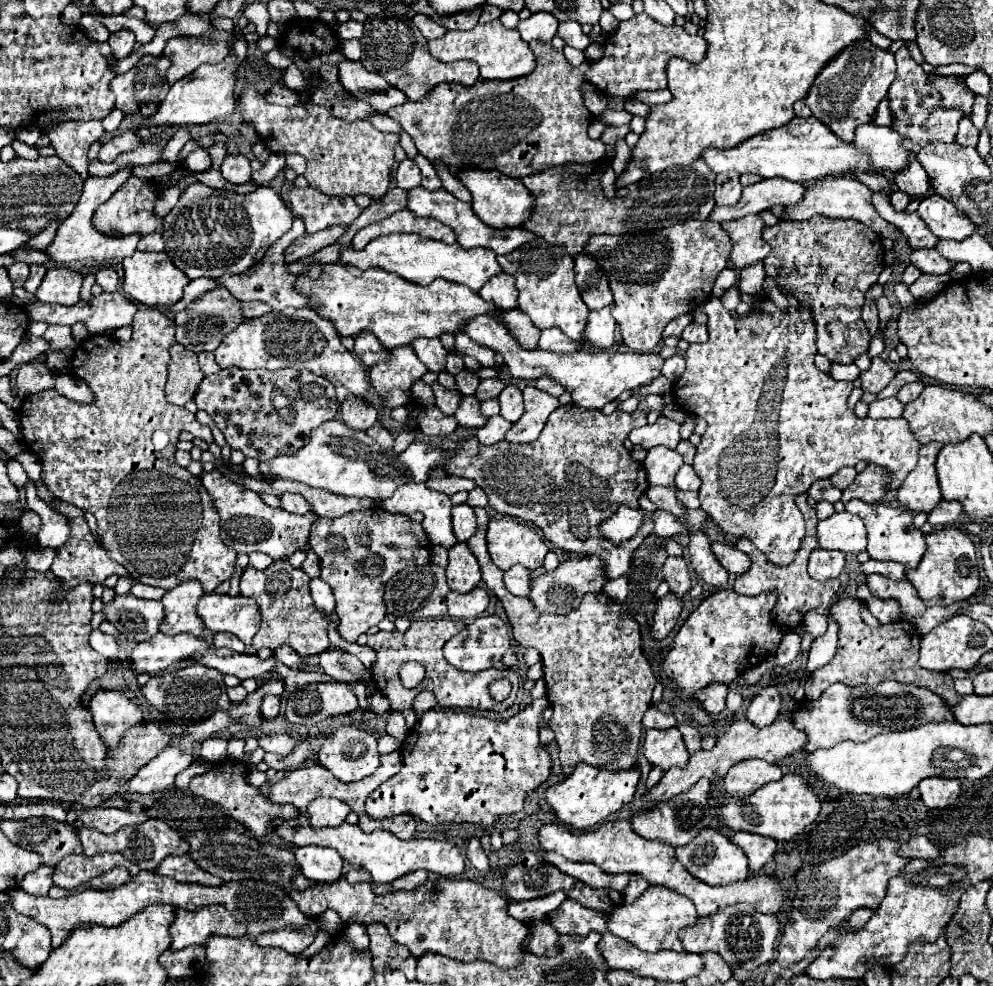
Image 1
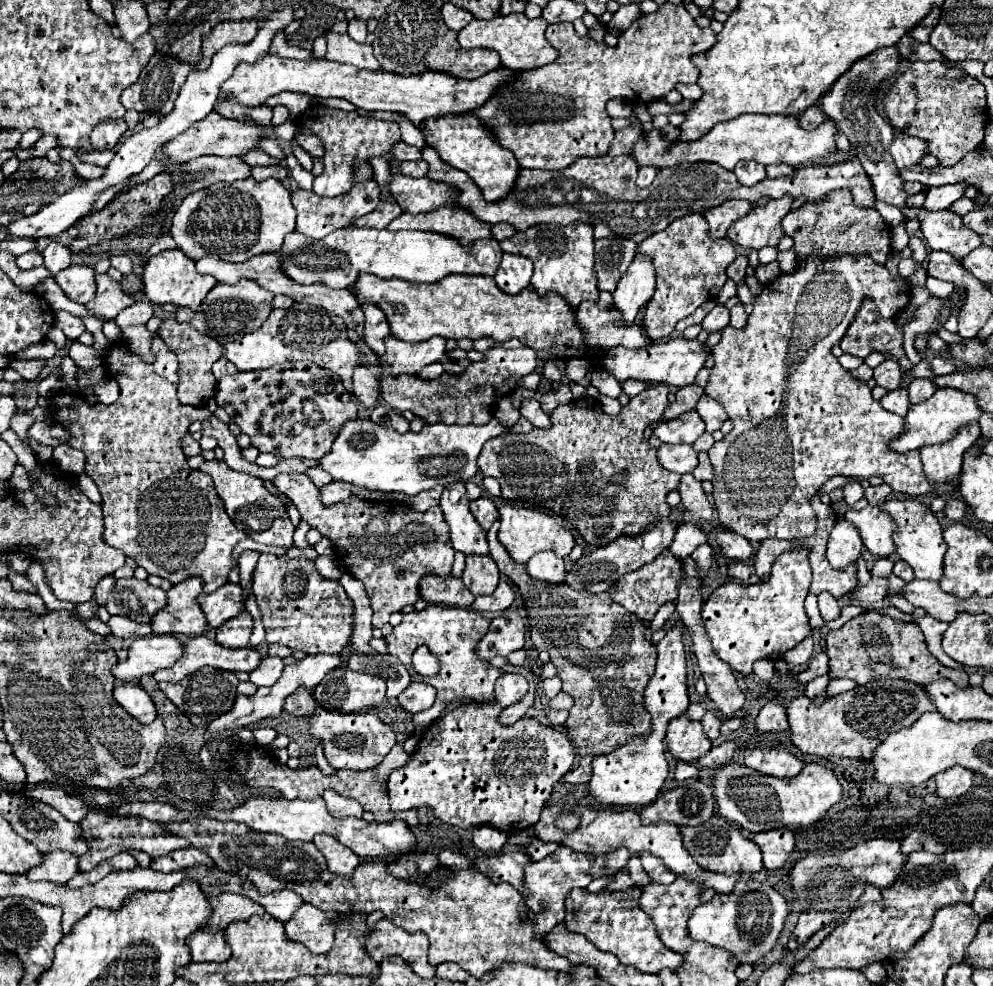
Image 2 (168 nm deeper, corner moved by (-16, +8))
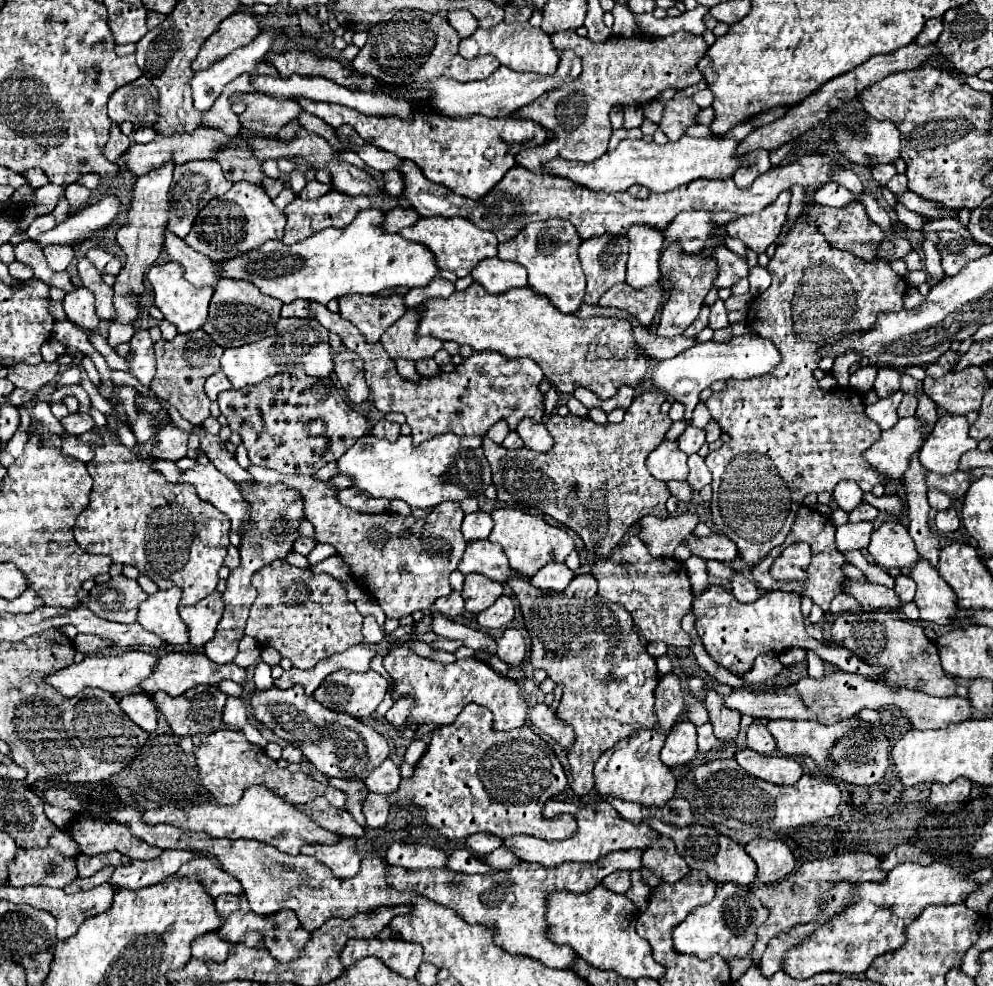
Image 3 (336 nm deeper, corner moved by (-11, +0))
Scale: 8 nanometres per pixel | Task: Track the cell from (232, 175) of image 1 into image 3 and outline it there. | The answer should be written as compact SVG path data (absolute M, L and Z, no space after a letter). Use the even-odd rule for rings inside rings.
M191 161L181 165L173 171L173 185L171 185L171 201L169 201L169 225L167 229L177 237L185 237L203 205L215 197L223 197L233 183L223 175L221 165L217 161Z

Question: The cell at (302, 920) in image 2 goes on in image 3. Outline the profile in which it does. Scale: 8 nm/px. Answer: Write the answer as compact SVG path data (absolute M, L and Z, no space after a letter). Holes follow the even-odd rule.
M231 894L220 895L215 899L216 910L223 916L223 925L219 927L219 935L229 941L229 943L245 943L247 947L253 947L253 945L265 945L265 949L271 951L271 955L281 961L281 963L289 963L297 957L303 955L305 951L305 945L309 943L311 939L311 933L307 929L301 927L301 921L297 917L297 913L291 913L291 909L283 909L271 917L263 917L263 915L257 915L249 909L246 895L234 896Z

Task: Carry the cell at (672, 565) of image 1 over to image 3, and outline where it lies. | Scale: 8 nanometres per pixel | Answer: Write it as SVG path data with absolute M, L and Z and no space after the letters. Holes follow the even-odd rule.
M707 689L707 693L705 693L705 705L707 705L707 711L709 711L709 719L713 723L715 737L721 739L721 741L733 743L735 737L737 737L737 733L739 733L741 713L735 711L735 709L725 707L723 695L717 693L717 691L713 691L713 689Z

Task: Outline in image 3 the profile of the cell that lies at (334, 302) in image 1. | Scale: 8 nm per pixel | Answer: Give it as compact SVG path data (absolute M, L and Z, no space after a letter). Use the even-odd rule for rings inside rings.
M473 283L465 291L455 291L447 299L443 297L425 299L421 307L423 307L423 317L419 319L417 325L417 337L431 335L441 341L457 341L459 345L469 345L475 351L491 349L511 359L531 357L543 369L547 381L551 381L555 389L561 393L573 393L575 387L587 387L603 399L613 397L617 393L617 387L613 373L609 373L607 369L617 369L617 377L619 377L619 365L623 365L623 361L611 361L611 357L615 357L615 349L635 347L635 341L631 341L631 325L627 325L627 321L611 321L607 317L581 319L577 315L559 313L559 309L555 309L555 305L547 297L537 295L535 291L531 291L531 287L511 289L511 293L503 293L503 295L489 295L483 289L483 285Z

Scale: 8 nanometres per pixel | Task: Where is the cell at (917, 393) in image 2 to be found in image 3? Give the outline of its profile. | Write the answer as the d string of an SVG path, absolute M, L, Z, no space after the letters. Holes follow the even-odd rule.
M907 393L907 395L903 397L897 413L899 413L899 417L907 417L907 415L915 415L915 409L917 409L917 399Z

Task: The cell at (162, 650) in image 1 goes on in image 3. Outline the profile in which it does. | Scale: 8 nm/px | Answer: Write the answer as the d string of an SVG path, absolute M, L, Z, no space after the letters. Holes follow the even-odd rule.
M125 651L121 657L119 655L85 657L81 663L73 663L73 665L49 675L47 683L53 685L55 689L59 689L65 697L73 697L83 687L97 687L97 689L103 689L109 693L131 693L139 687L139 683L143 679L151 677L157 661L159 661L159 657L155 653L145 653L145 651Z

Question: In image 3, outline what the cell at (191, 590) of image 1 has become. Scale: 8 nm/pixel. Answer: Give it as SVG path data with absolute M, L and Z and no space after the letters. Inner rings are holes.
M171 587L167 591L157 591L149 595L143 605L139 605L137 623L145 629L161 637L169 645L187 645L189 633L187 625L179 617L179 603L183 591L179 587Z

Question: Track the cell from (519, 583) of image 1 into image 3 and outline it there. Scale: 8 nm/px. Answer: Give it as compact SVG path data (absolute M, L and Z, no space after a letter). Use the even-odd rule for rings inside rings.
M547 563L539 569L539 573L531 575L529 583L539 589L563 591L571 579L573 579L573 571L565 563Z

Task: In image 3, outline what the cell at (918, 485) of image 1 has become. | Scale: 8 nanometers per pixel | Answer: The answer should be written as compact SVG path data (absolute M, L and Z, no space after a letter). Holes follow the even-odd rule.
M947 413L935 423L933 433L919 451L919 461L927 471L949 475L957 471L961 455L971 449L977 449L977 441L969 437L967 419Z

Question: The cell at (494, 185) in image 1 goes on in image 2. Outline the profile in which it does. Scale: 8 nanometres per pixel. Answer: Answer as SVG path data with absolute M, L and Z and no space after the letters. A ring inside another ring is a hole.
M472 113L432 117L432 121L426 121L420 131L424 135L426 145L436 149L444 163L464 171L478 185L486 201L498 201L512 191L520 169L516 157L512 157L510 149L496 145L496 137L492 137L492 133L488 133L488 129L484 129L484 125L480 125L480 121L472 117Z

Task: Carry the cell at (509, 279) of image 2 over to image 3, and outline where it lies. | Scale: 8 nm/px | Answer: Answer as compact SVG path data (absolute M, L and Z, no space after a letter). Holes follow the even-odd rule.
M497 257L481 261L473 269L473 277L477 283L481 283L487 289L487 293L493 295L527 285L527 269L523 265L501 261Z

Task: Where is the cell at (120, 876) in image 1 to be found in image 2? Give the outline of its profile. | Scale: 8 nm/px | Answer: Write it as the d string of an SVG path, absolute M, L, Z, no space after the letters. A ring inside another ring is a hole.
M118 853L110 859L110 869L112 871L120 871L120 869L126 871L126 869L134 869L134 867L136 867L136 859L128 853Z

